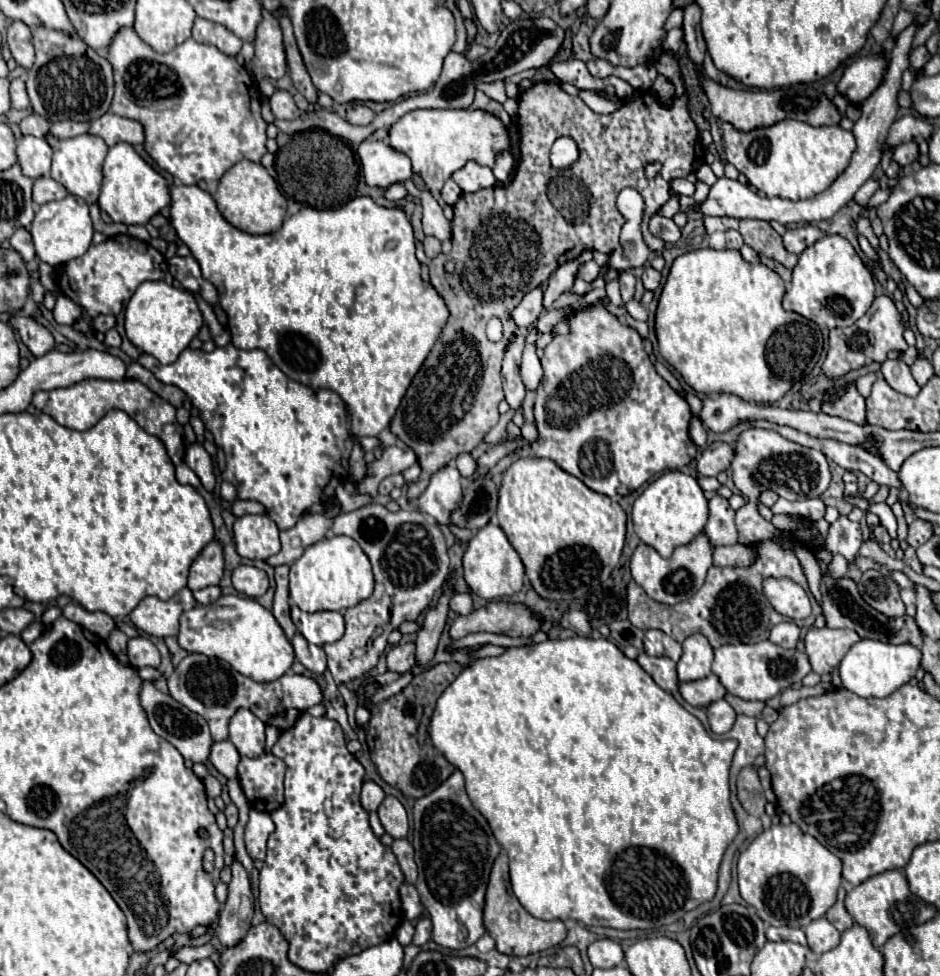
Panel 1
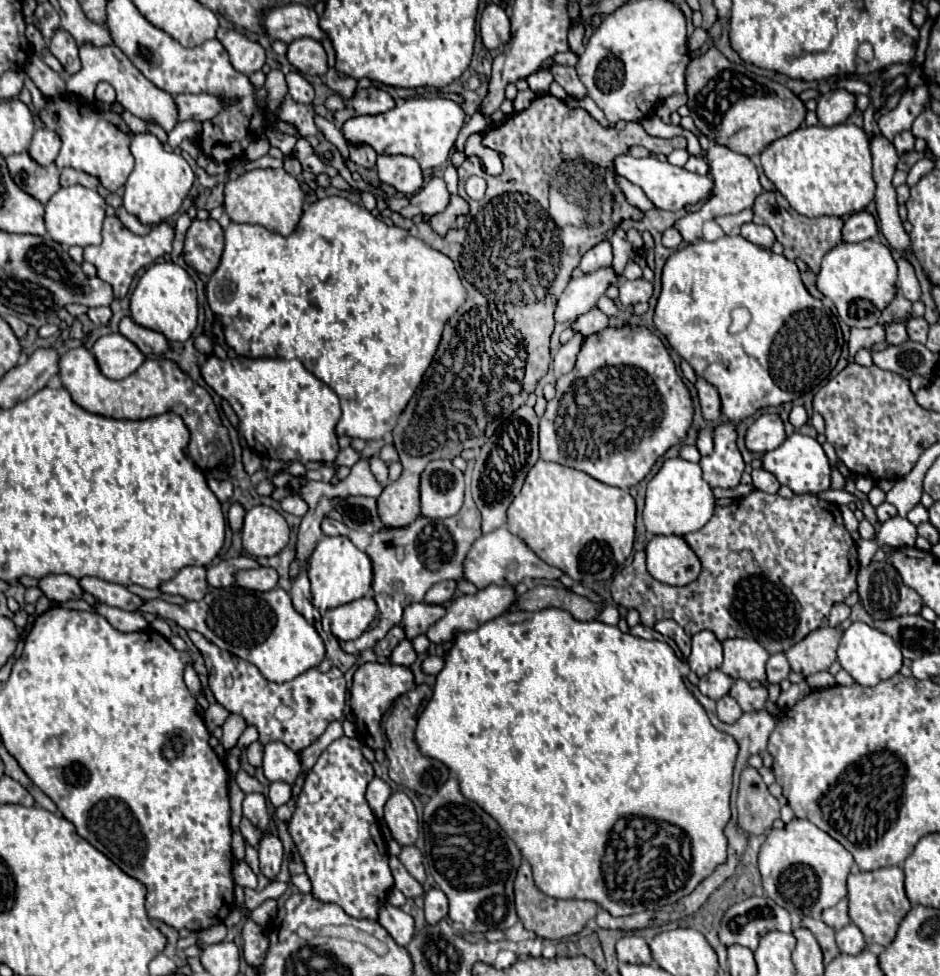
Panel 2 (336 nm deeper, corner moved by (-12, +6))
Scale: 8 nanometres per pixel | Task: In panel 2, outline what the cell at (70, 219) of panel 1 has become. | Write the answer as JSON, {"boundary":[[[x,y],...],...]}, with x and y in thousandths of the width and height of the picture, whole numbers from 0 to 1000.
{"boundary":[[[85,189],[81,191],[72,191],[72,193],[64,193],[51,207],[49,207],[49,219],[47,219],[47,227],[49,227],[49,236],[53,240],[53,244],[57,244],[62,250],[66,250],[68,254],[72,252],[96,252],[96,250],[106,250],[109,248],[109,225],[113,217],[113,207],[111,203],[96,193],[89,193]]]}

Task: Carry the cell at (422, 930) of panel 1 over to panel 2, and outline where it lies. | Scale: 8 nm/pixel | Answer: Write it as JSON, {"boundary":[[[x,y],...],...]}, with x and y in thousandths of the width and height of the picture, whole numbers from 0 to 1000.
{"boundary":[[[460,910],[451,918],[451,934],[453,934],[453,945],[462,947],[470,941],[477,939],[477,920],[468,910]]]}

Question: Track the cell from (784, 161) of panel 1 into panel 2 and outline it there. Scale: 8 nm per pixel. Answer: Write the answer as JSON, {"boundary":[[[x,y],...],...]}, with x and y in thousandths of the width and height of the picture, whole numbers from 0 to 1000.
{"boundary":[[[891,127],[891,129],[851,129],[838,139],[826,143],[811,158],[811,172],[817,184],[836,201],[840,211],[860,223],[866,221],[904,221],[917,217],[928,205],[932,186],[928,182],[928,158],[923,137],[909,127]]]}

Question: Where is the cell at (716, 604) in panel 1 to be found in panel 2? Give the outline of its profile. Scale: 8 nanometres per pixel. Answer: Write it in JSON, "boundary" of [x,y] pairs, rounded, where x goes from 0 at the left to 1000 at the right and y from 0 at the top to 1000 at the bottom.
{"boundary":[[[800,502],[796,508],[783,510],[779,514],[779,518],[762,518],[760,529],[755,531],[755,535],[749,541],[745,541],[743,545],[730,547],[728,553],[732,555],[732,559],[738,564],[738,568],[745,572],[745,578],[747,578],[747,586],[745,586],[745,590],[738,596],[734,596],[730,600],[711,600],[711,598],[704,598],[704,596],[696,594],[689,588],[689,584],[687,584],[687,568],[685,568],[685,564],[677,566],[672,578],[670,580],[664,580],[653,590],[653,596],[649,600],[653,617],[660,619],[660,621],[664,621],[664,623],[677,623],[681,627],[681,637],[685,641],[696,641],[700,635],[715,633],[734,652],[740,650],[740,648],[747,648],[747,645],[755,645],[766,658],[770,658],[774,654],[802,654],[804,658],[809,658],[815,664],[817,670],[830,670],[830,668],[836,668],[838,664],[843,664],[845,660],[849,660],[851,656],[855,656],[862,648],[879,641],[881,639],[883,623],[889,617],[898,617],[911,605],[911,588],[913,588],[913,566],[911,566],[911,557],[904,551],[902,543],[898,541],[898,533],[896,533],[894,520],[889,516],[885,516],[885,514],[874,512],[872,508],[866,508],[866,506],[853,506],[853,508],[845,508],[845,510],[832,510],[828,506],[815,506],[811,502]]]}

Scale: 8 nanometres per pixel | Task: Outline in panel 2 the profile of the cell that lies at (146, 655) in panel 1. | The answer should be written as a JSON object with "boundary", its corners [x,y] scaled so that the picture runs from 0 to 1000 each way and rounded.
{"boundary":[[[106,617],[100,619],[100,625],[106,631],[111,631],[128,648],[147,648],[147,645],[157,643],[157,637],[147,627],[136,627],[136,625],[130,625],[130,623],[119,623],[119,621],[113,621],[113,619],[106,619]]]}

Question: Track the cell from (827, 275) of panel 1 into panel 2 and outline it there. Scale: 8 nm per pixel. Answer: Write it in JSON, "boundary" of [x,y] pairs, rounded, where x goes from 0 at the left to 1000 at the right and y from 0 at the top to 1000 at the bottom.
{"boundary":[[[934,246],[913,250],[894,250],[874,266],[870,281],[870,297],[887,309],[894,326],[909,336],[928,336],[934,332],[938,318],[953,303],[953,266],[949,258]]]}

